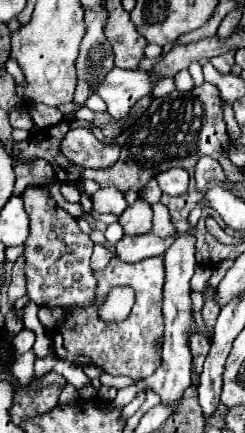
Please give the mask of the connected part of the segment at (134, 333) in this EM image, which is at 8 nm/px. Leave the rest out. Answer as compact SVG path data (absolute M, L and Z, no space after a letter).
M117 256L111 258L111 262L103 268L93 272L97 278L95 296L101 302L105 292L113 286L129 284L135 290L135 306L127 320L121 324L107 324L99 322L95 316L95 308L87 306L87 310L71 310L65 314L65 322L61 322L53 332L53 352L57 358L67 360L75 366L95 364L103 372L111 376L129 376L131 380L141 380L151 376L159 368L159 342L163 338L163 314L161 314L161 294L163 294L163 278L165 278L165 266L163 258L147 258L135 264L127 264L119 260Z

